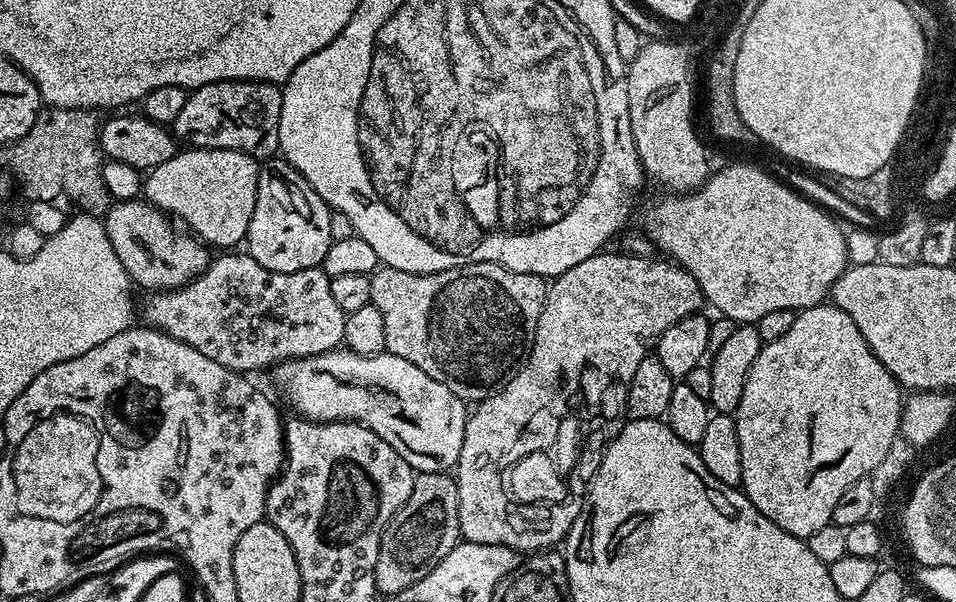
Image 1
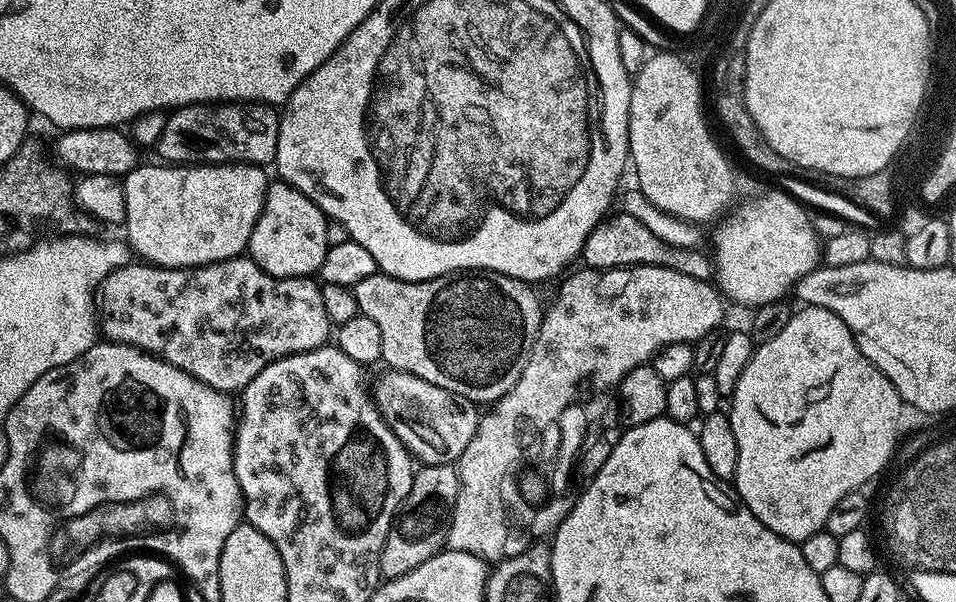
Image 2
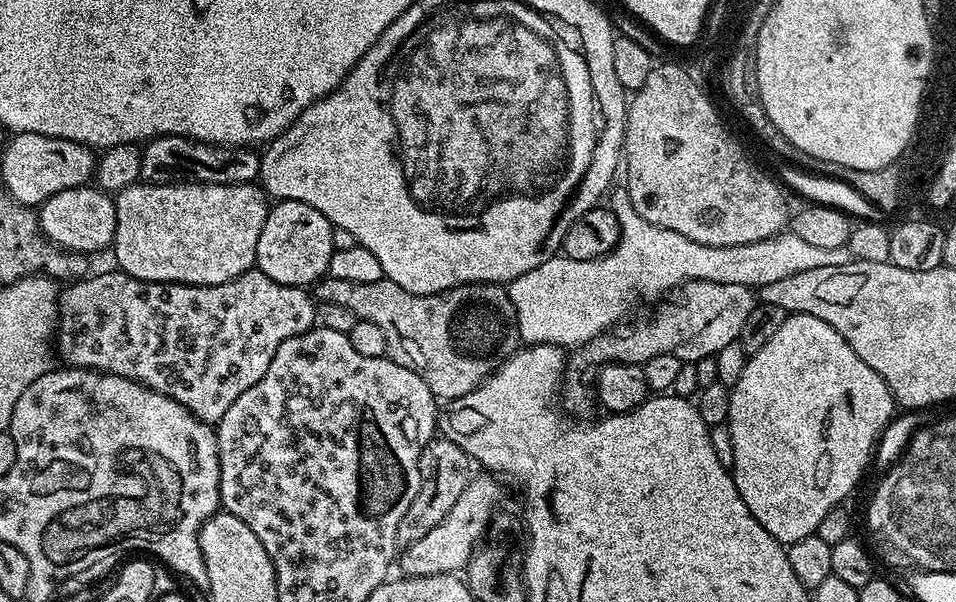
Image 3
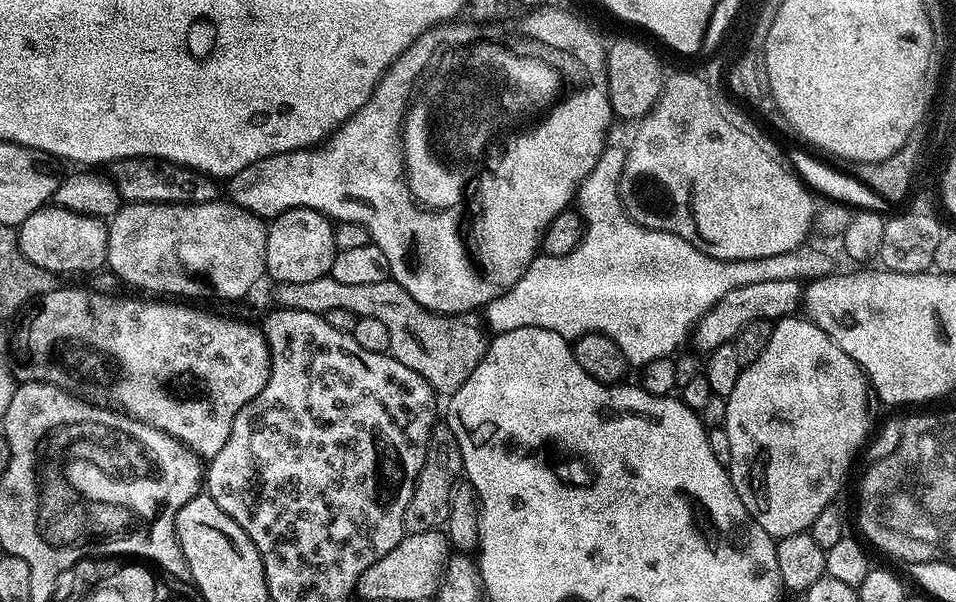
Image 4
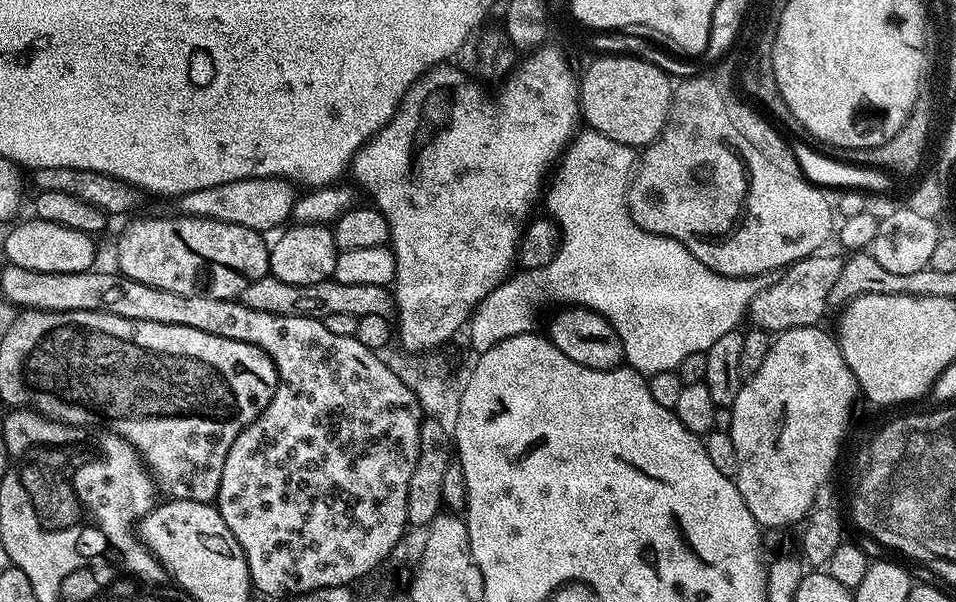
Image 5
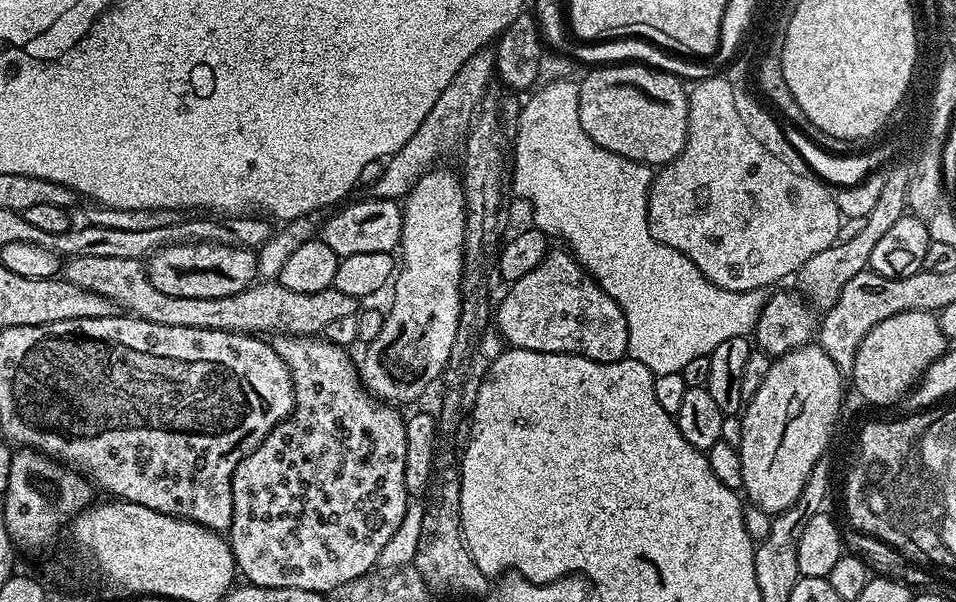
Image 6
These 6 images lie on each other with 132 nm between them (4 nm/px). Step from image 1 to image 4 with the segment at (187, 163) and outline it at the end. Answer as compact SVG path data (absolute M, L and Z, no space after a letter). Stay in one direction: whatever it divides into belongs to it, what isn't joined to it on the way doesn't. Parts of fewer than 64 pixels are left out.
M224 198L201 204L125 203L111 216L107 225L107 267L112 268L113 274L121 276L126 283L141 288L144 291L141 293L144 294L163 294L168 298L180 298L191 286L192 279L201 276L222 299L240 300L266 276L268 230L265 221Z

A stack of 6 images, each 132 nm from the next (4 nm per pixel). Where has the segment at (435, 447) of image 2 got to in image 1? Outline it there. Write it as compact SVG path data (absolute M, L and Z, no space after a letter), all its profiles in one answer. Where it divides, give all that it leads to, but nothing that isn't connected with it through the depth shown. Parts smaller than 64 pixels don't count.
M333 350L300 356L297 360L282 360L275 365L276 384L288 395L288 400L305 420L350 420L365 424L404 459L417 473L448 472L455 469L462 454L462 438L466 438L466 422L470 415L469 405L458 394L446 390L442 382L434 382L426 370L418 370L414 362L398 358L387 350L377 356L367 356L347 350Z

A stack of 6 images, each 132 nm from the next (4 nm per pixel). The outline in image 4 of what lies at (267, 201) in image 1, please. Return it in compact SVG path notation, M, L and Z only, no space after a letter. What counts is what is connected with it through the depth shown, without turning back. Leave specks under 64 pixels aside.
M291 208L282 215L275 217L267 225L268 237L266 238L266 272L273 276L277 285L284 283L314 282L314 278L322 278L329 275L332 263L338 251L336 246L336 233L334 224L321 212L315 212L313 208Z

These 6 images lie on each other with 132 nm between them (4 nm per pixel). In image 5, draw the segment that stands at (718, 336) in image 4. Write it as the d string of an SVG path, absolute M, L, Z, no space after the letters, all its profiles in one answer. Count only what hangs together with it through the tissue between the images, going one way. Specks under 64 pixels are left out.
M824 255L807 256L797 264L791 265L773 284L766 286L766 290L762 290L758 298L754 298L750 309L751 323L769 334L779 334L791 328L811 328L819 325L824 311L829 311L830 290L834 290L834 281L844 265L841 257Z

